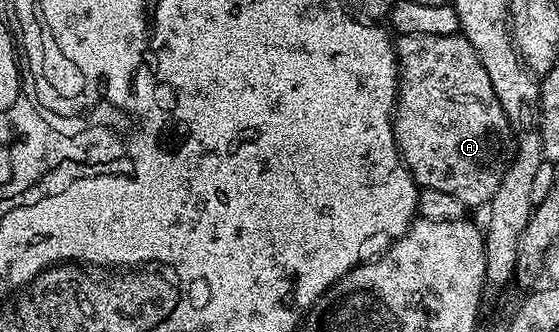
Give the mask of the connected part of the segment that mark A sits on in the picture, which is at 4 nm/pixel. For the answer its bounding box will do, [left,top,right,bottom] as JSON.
[393,33,509,207]

